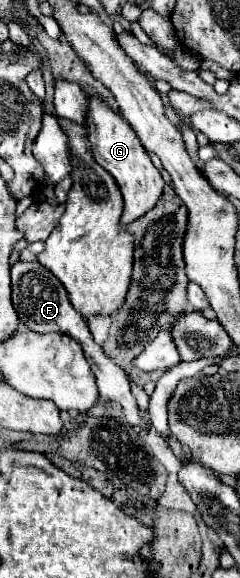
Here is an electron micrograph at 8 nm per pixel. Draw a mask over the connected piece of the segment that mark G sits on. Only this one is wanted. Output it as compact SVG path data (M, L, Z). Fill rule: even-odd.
M98 96L90 98L90 108L88 108L88 118L86 118L86 126L88 126L88 140L90 140L90 150L94 154L94 160L104 166L114 180L120 186L120 192L124 196L124 214L122 214L122 226L130 226L134 220L138 220L140 216L144 216L144 212L148 212L152 206L156 206L156 202L162 196L164 190L164 180L158 172L158 168L150 162L148 152L142 148L136 132L130 128L130 124L118 116L116 112L112 112L106 102Z

